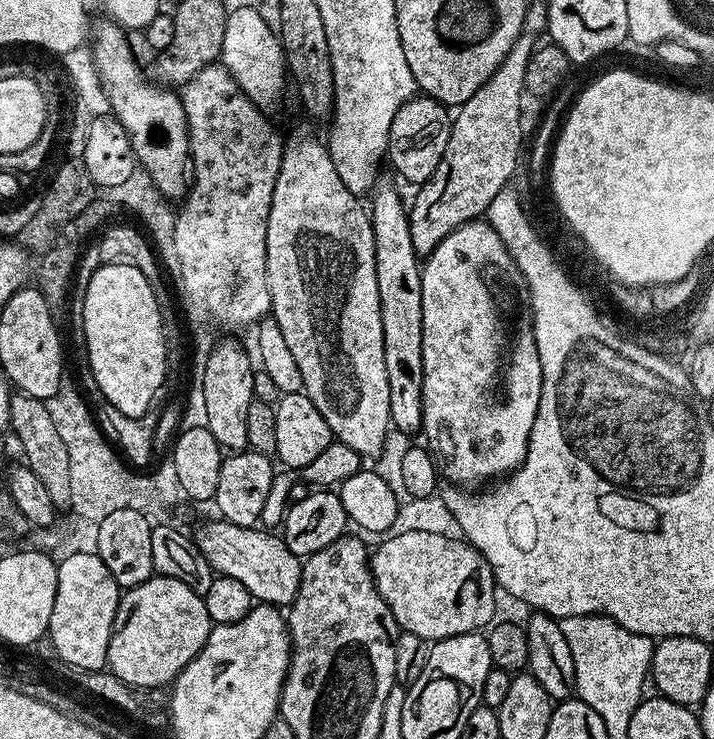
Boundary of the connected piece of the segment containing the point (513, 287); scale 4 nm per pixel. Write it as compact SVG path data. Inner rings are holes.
M483 219L472 220L458 226L438 244L435 250L423 261L420 270L422 282L422 436L425 436L427 447L441 461L443 471L456 486L480 486L485 482L495 481L516 471L526 458L530 442L530 430L534 430L534 418L538 414L540 395L542 394L542 366L536 349L536 339L532 329L532 314L525 291L524 276L518 270L514 258L508 253L501 236Z

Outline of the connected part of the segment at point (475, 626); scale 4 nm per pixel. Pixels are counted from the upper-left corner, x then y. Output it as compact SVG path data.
M414 530L410 534L398 534L397 536L389 535L384 539L388 540L382 541L377 548L374 548L370 556L372 577L378 586L378 594L382 594L386 606L392 608L394 618L400 623L400 627L403 631L417 635L418 638L424 641L435 642L438 640L445 640L451 636L457 636L458 634L478 632L487 629L489 625L493 623L496 614L496 593L498 591L498 585L496 579L492 577L491 566L489 566L486 562L486 558L477 548L473 548L471 544L460 538L443 536L442 534L422 534L422 530Z

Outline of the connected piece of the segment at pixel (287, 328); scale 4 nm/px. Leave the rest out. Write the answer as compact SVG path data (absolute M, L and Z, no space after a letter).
M296 124L286 132L282 166L274 186L272 205L266 226L266 274L268 289L272 299L271 319L276 321L278 330L282 330L282 338L286 338L286 346L290 346L290 354L294 354L294 362L298 362L298 370L302 370L303 393L318 406L318 414L326 418L326 426L330 426L333 437L356 451L362 458L376 456L384 448L390 433L390 382L386 378L386 358L384 357L384 339L382 338L382 318L380 317L380 295L378 294L378 278L376 277L376 243L372 229L372 217L369 209L360 205L360 200L353 189L347 188L338 178L338 170L334 170L334 158L330 158L327 143L316 133L317 125Z

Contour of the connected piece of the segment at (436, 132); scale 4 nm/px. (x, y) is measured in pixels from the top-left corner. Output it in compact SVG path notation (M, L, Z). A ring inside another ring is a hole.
M423 94L413 95L394 114L394 122L390 126L386 160L392 163L392 168L404 180L409 180L412 186L419 186L428 181L430 174L438 167L438 162L446 150L446 142L450 138L452 116L445 105L431 100Z

